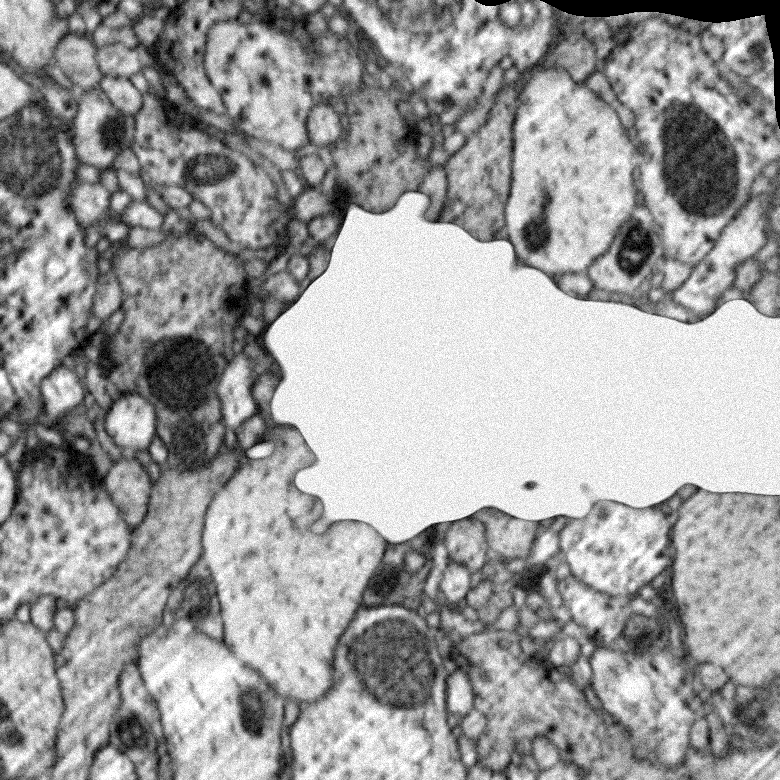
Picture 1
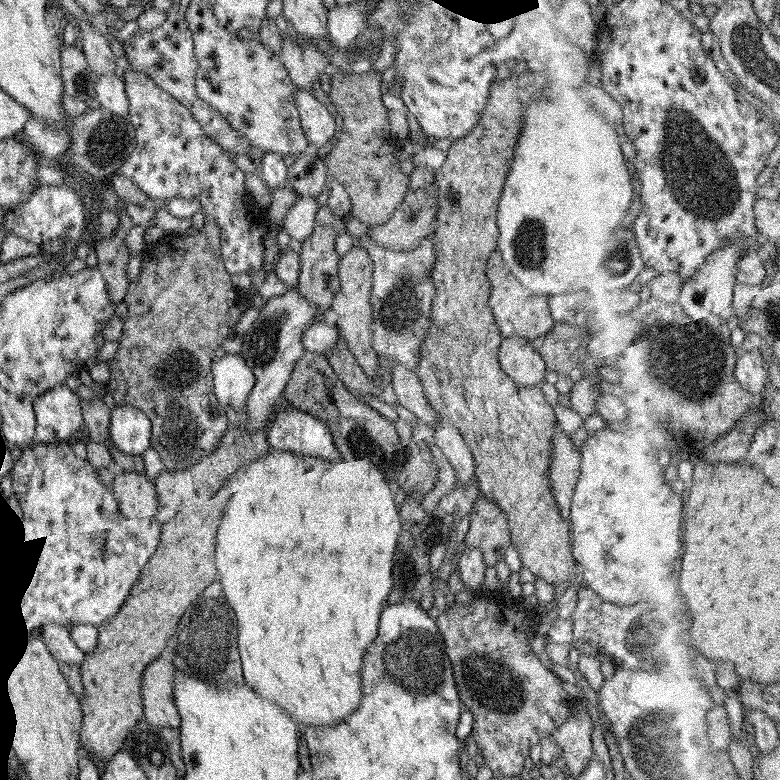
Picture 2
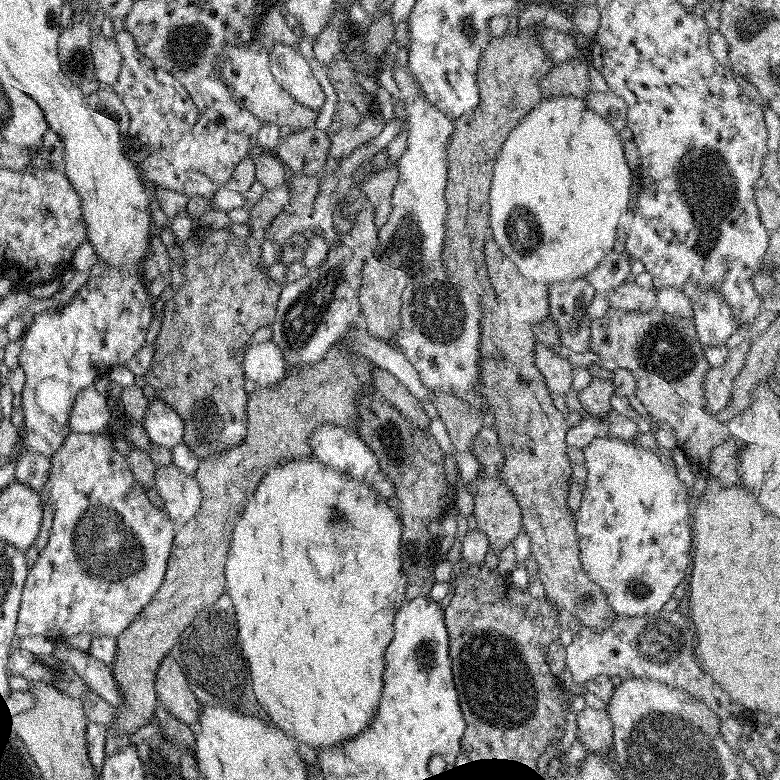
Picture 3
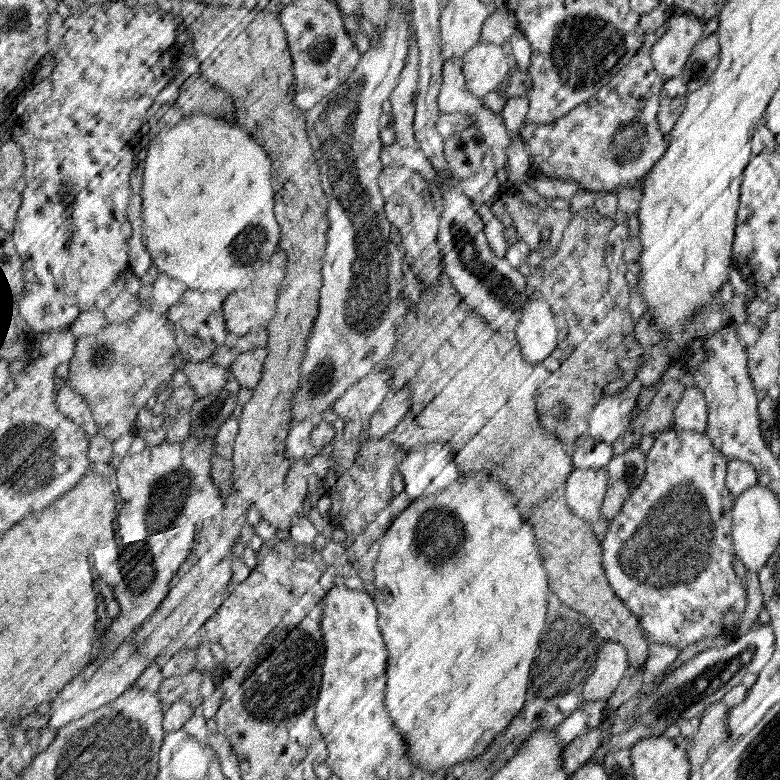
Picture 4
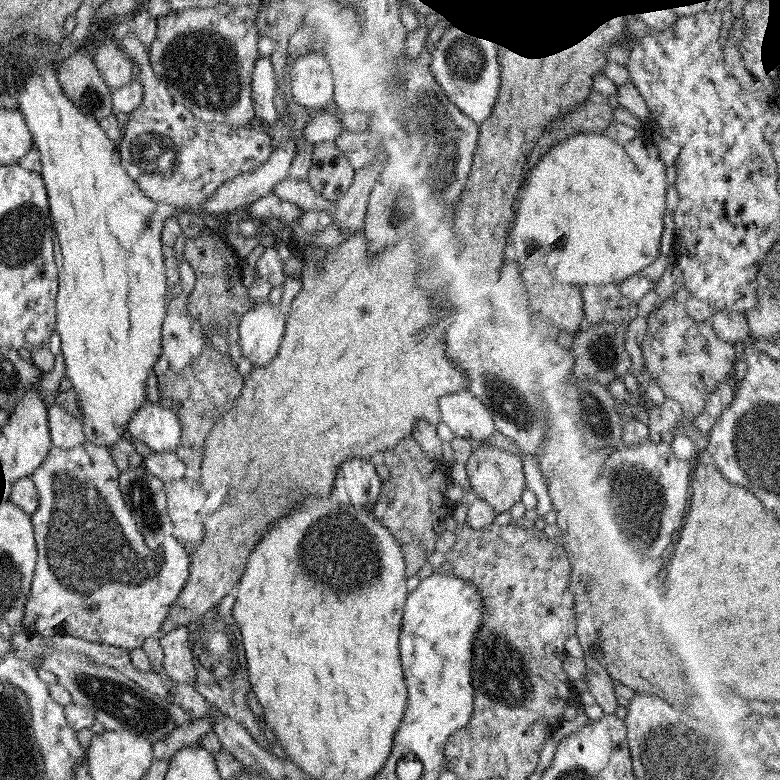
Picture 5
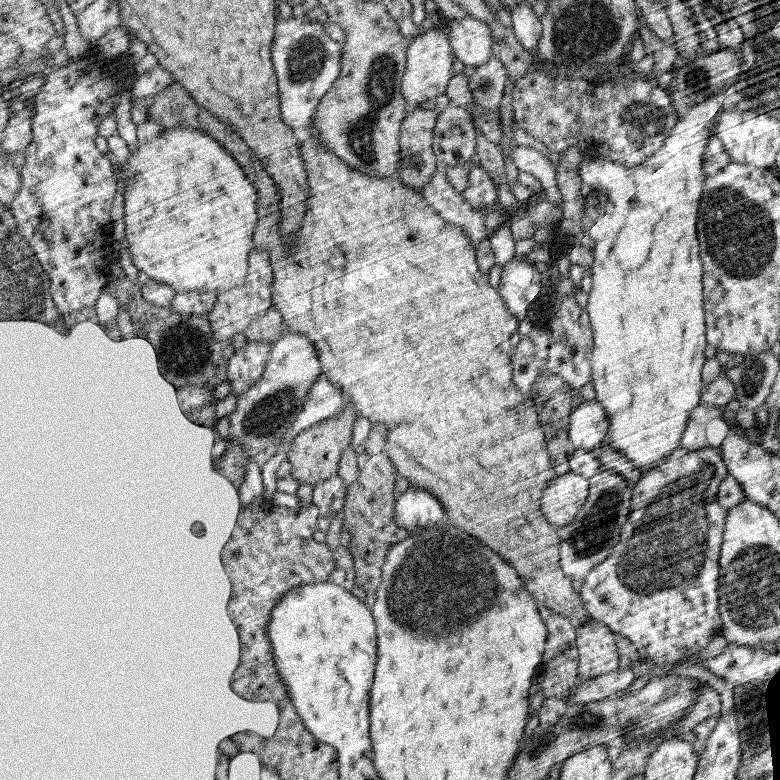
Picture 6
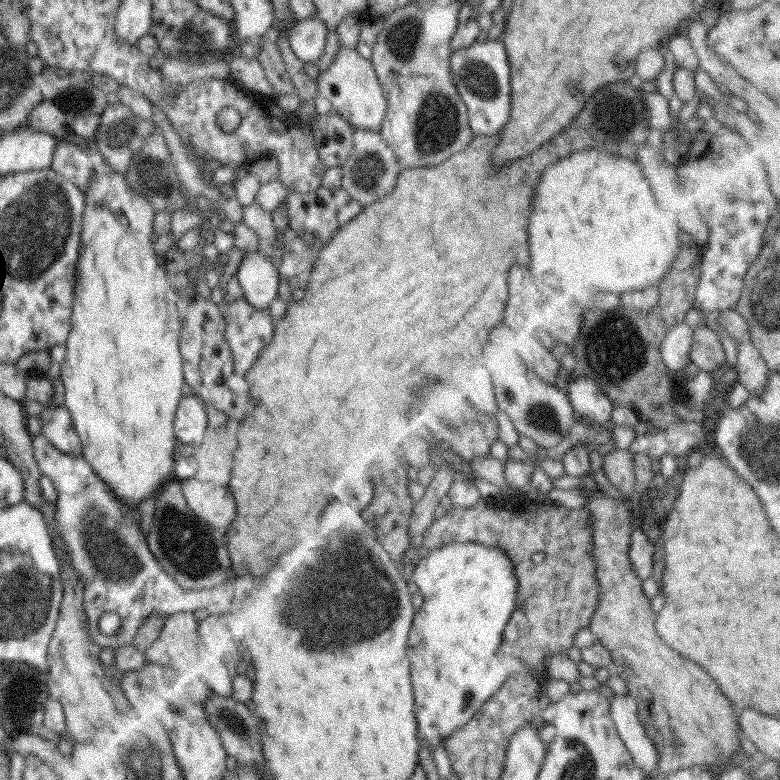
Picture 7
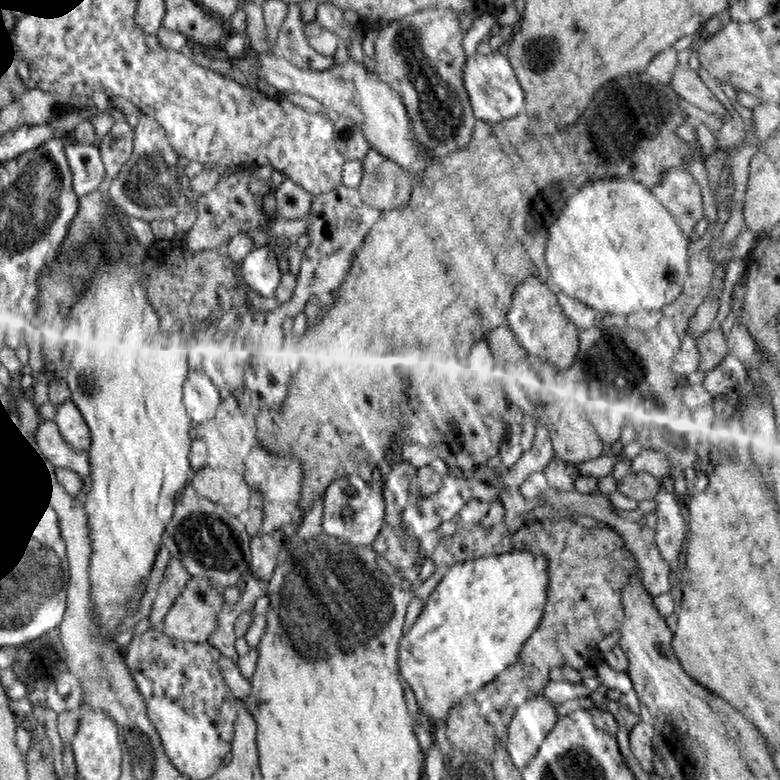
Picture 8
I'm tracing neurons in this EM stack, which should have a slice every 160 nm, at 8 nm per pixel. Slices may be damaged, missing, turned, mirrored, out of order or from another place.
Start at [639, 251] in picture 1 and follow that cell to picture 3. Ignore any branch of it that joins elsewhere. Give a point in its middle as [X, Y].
[614, 270]

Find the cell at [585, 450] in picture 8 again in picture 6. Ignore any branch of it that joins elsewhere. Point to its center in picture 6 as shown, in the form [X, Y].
[267, 409]

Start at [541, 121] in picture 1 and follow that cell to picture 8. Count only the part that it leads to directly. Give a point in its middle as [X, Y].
[616, 248]

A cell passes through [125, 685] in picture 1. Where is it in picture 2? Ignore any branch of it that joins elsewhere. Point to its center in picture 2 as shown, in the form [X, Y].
[160, 710]

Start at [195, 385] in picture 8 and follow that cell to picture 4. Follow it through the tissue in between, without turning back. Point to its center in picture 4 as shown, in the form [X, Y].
[607, 421]

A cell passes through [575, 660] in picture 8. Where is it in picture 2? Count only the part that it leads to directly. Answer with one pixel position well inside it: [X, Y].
[515, 701]

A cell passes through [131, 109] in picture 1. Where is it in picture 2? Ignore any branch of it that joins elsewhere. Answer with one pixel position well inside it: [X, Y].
[112, 93]

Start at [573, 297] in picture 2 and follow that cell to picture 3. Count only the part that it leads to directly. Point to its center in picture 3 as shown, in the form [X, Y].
[569, 300]

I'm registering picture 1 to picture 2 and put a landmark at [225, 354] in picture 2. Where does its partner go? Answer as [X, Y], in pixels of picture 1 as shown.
[234, 342]

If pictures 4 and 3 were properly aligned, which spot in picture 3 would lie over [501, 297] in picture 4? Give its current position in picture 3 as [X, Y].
[310, 310]

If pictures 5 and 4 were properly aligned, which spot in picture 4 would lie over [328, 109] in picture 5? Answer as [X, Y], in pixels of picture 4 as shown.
[461, 88]

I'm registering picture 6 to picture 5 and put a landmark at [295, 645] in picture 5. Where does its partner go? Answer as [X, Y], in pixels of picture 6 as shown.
[486, 659]

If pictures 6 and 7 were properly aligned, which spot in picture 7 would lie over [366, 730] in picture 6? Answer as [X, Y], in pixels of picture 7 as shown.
[415, 720]

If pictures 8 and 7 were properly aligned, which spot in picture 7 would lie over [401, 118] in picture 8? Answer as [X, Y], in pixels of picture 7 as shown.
[395, 115]

